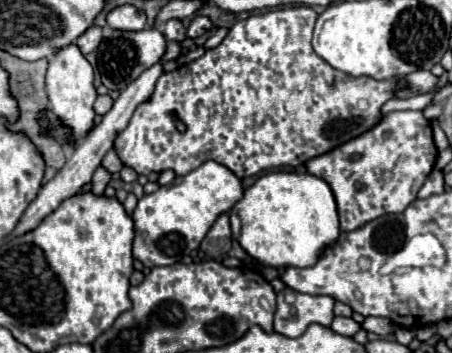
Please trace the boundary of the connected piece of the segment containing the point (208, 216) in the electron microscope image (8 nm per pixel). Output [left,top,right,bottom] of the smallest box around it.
[132,160,242,268]

